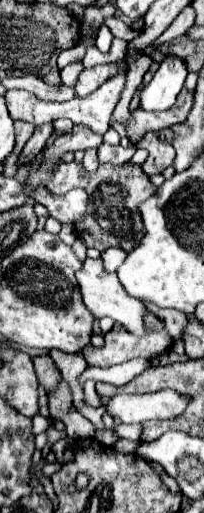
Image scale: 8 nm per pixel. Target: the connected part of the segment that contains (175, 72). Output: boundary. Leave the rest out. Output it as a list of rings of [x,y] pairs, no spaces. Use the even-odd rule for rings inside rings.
[[[166,55],[154,79],[144,87],[140,95],[140,107],[146,111],[166,111],[176,103],[178,93],[184,87],[188,69],[176,55]]]

